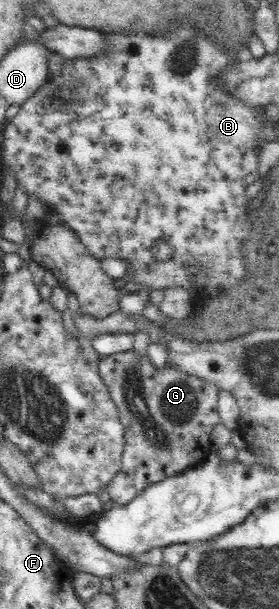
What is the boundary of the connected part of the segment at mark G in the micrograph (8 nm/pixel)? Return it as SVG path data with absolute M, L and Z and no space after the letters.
M133 349L126 350L126 352L116 352L116 354L110 356L101 356L98 370L102 380L110 391L111 399L116 403L116 408L119 409L119 419L125 428L125 445L123 448L123 456L121 458L121 469L112 477L112 480L105 488L113 503L120 505L130 504L130 502L140 494L141 490L144 490L151 484L167 479L168 477L178 475L186 469L190 469L192 466L201 463L209 455L211 452L210 435L213 431L214 425L220 422L219 412L217 411L219 388L215 384L212 384L203 378L198 378L193 374L186 374L178 369L178 367L172 367L170 364L166 364L164 368L155 369L155 366L150 362L148 354L147 356L140 356L140 354L136 353Z

